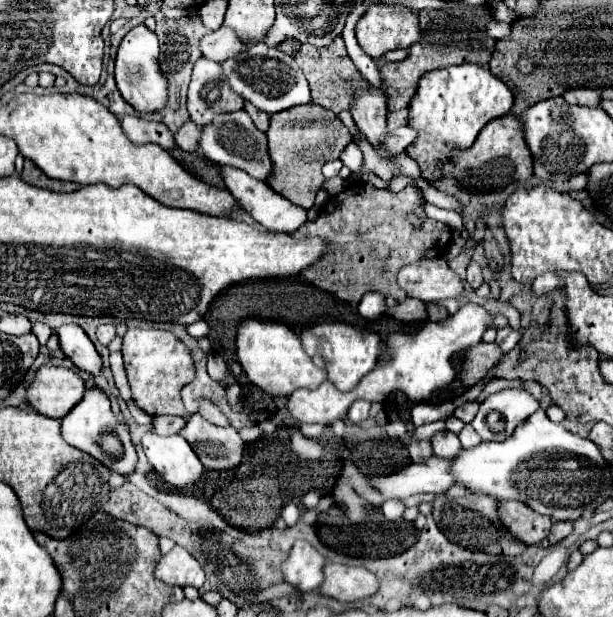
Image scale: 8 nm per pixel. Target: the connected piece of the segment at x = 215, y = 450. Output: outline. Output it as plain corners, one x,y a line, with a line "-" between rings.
195,413
179,435
187,439
207,469
231,469
241,463
243,441
233,427
213,425

